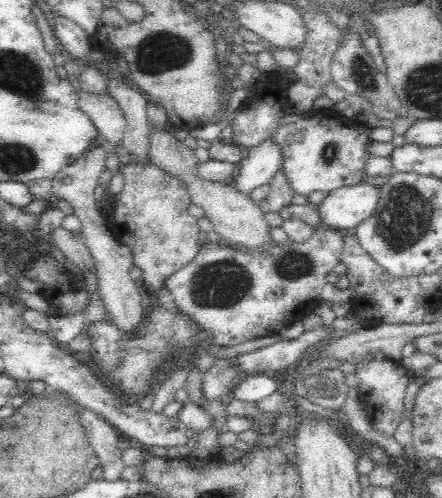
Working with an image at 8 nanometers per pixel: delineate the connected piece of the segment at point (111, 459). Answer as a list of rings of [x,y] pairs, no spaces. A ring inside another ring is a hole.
[[[82,410],[82,423],[86,428],[89,444],[97,454],[97,465],[102,468],[101,478],[108,481],[118,480],[125,468],[121,450],[118,449],[118,432],[95,412]]]

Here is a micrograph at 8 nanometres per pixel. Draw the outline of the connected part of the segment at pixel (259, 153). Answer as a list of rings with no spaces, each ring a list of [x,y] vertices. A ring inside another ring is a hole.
[[[273,133],[249,146],[248,154],[240,162],[241,172],[236,175],[234,187],[248,194],[256,187],[268,184],[274,175],[284,169],[284,162],[284,150]]]

